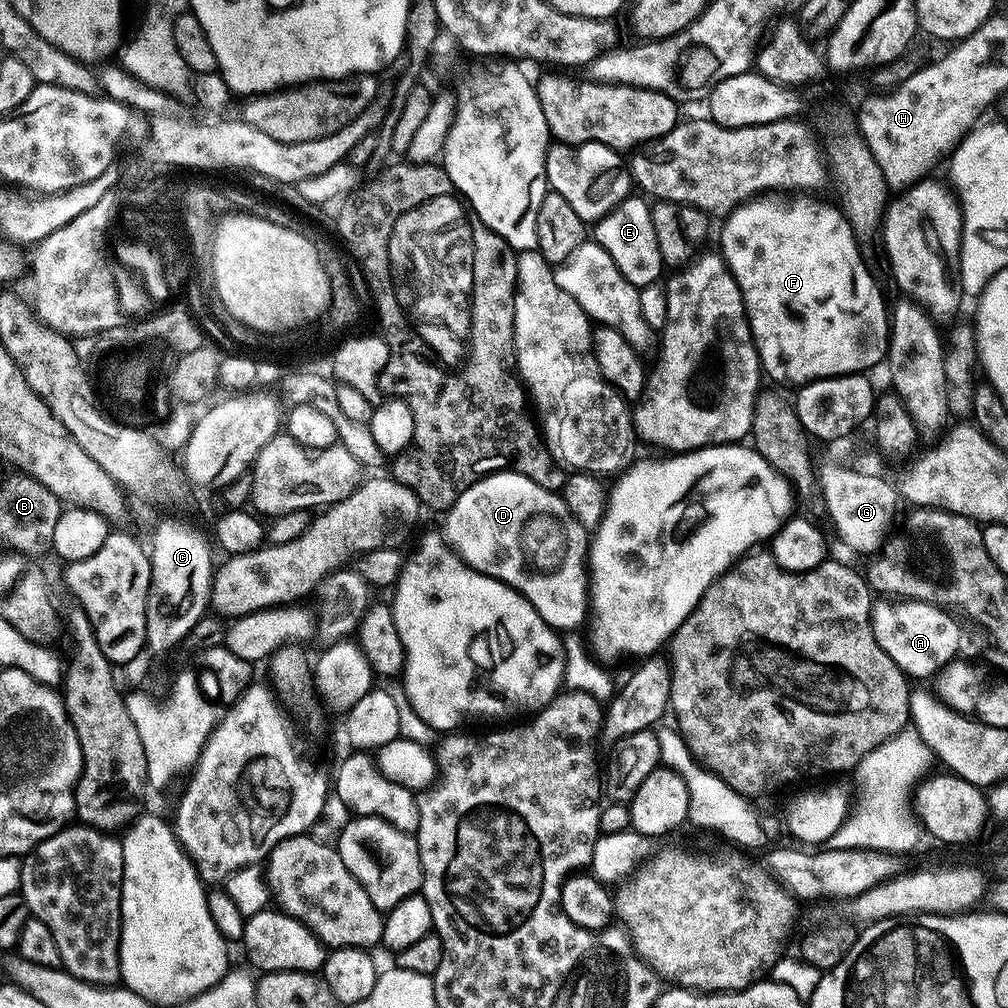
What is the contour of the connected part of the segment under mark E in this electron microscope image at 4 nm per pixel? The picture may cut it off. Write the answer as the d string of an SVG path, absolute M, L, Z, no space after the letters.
M643 195L626 197L613 212L595 221L594 242L602 246L602 250L606 250L610 258L614 258L618 270L622 270L622 274L635 288L641 289L648 284L657 283L661 279L660 271L665 271L666 265L654 228L652 204Z

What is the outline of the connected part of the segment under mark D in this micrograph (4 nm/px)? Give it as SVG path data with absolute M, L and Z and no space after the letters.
M494 472L469 486L446 516L447 537L471 568L521 592L552 628L576 630L585 623L590 612L590 532L570 514L560 492L538 486L521 472Z

